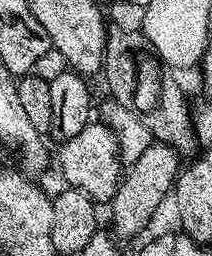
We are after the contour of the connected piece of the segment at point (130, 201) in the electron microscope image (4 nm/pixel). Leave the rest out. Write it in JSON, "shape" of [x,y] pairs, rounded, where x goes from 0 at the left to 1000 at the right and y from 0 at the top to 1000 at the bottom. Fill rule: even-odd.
{"shape":[[[712,559],[684,602],[665,602],[665,617],[594,660],[590,684],[561,707],[542,770],[514,785],[524,859],[542,871],[538,918],[561,930],[646,918],[726,852],[750,793],[783,766],[792,777],[797,754],[825,727],[825,691],[849,668],[854,613],[840,594],[821,594],[788,563]]]}

